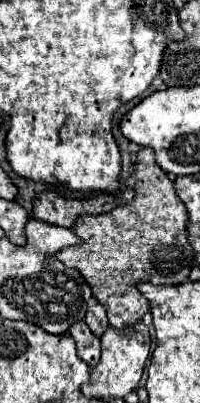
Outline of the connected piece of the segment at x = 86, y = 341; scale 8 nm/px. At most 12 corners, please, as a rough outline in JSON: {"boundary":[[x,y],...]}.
{"boundary":[[85,321],[71,325],[69,333],[79,355],[95,367],[101,351],[99,337]]}

